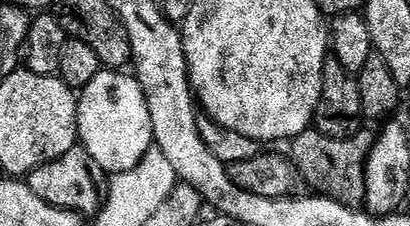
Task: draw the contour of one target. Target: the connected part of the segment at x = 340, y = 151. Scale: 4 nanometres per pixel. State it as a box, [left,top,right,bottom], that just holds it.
[291,128,376,208]

